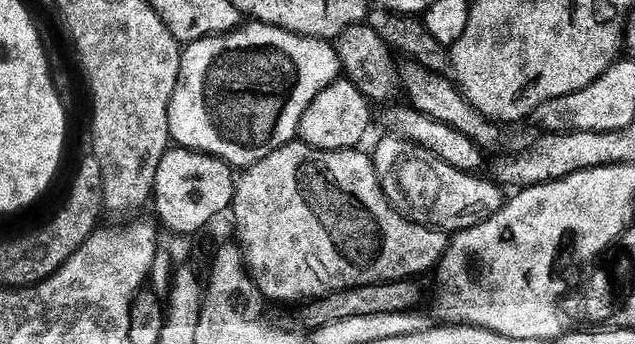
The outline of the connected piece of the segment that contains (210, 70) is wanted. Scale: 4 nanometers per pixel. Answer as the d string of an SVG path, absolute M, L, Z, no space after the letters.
M244 22L231 30L198 38L183 49L180 58L180 77L176 83L174 98L170 102L170 110L168 111L172 140L181 148L190 148L194 152L207 152L208 155L223 160L225 164L233 169L243 170L252 164L258 163L262 158L274 154L274 150L293 143L297 139L300 130L302 114L306 114L310 102L314 102L314 98L319 92L335 84L337 80L341 79L341 76L342 69L339 55L329 41L317 40L315 36L301 36L299 32L290 32L286 28L277 28L272 24Z

